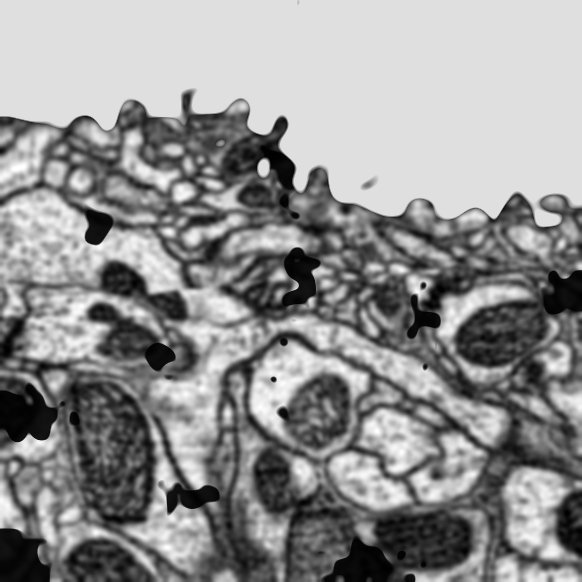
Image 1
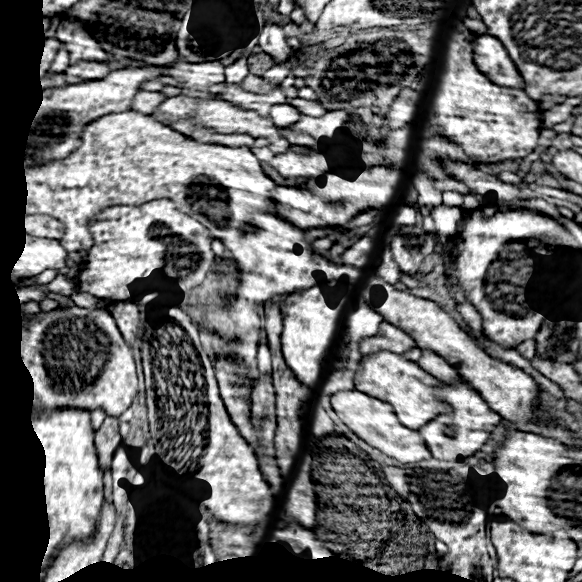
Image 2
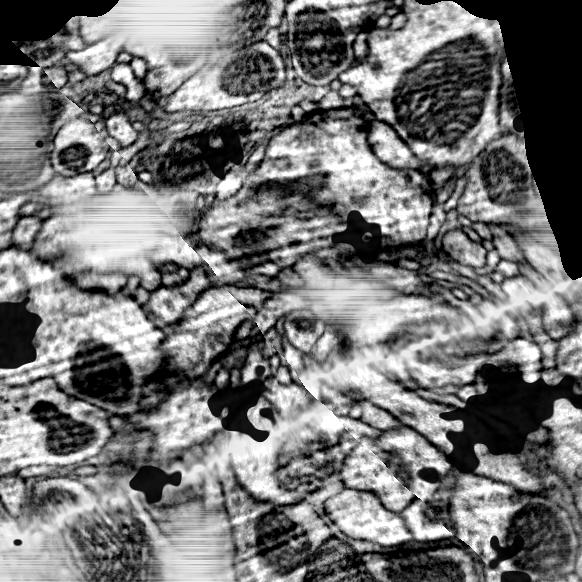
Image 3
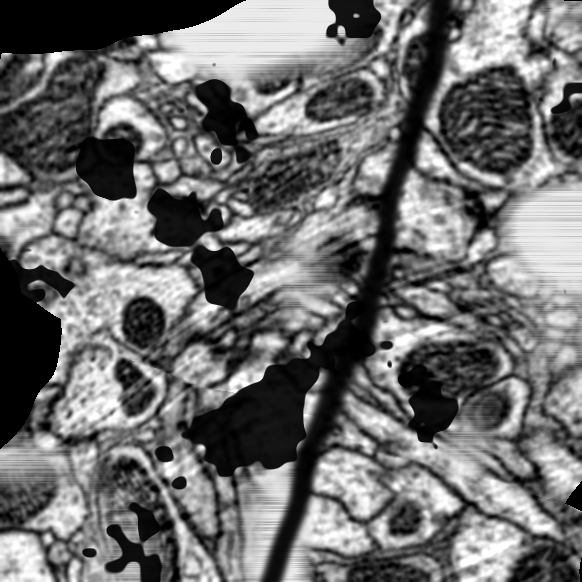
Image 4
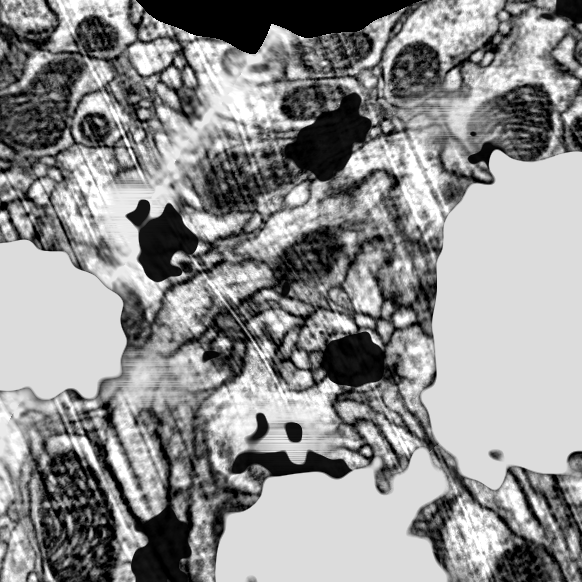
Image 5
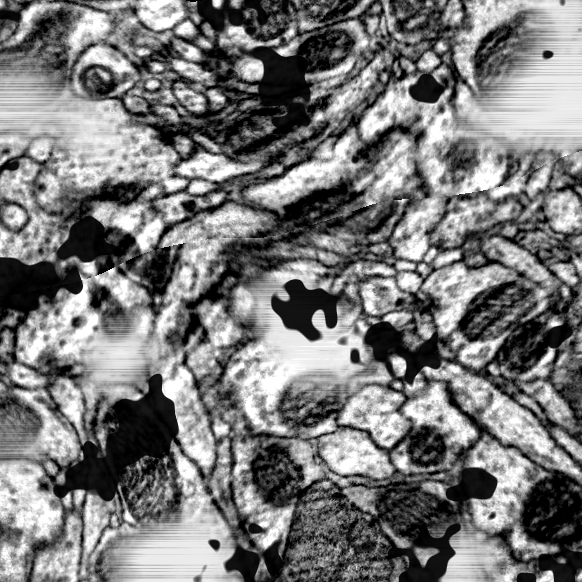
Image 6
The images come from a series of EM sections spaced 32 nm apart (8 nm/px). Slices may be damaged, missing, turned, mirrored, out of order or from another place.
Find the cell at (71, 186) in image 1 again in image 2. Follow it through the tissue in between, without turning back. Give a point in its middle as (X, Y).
(196, 105)

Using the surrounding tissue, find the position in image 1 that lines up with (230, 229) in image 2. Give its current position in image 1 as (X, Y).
(183, 317)

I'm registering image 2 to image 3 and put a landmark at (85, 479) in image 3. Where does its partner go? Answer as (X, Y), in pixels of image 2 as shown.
(192, 311)

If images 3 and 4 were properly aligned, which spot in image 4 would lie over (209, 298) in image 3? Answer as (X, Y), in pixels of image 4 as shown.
(257, 267)

